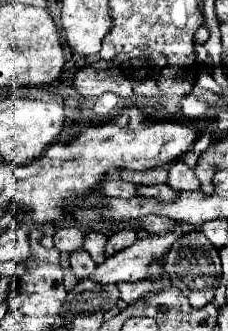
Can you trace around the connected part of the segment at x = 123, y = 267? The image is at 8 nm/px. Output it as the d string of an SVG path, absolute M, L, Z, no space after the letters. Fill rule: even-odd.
M178 224L176 230L168 236L154 236L150 240L142 240L132 244L130 248L124 248L116 256L110 256L102 264L96 264L96 272L90 276L90 280L98 284L120 284L120 282L144 280L144 276L148 276L146 264L152 260L162 262L164 252L168 252L176 236L180 236L182 232L190 232L192 228L200 230L198 226Z

